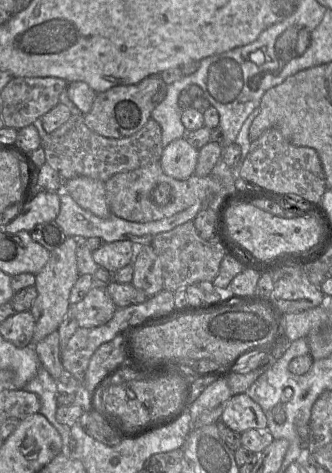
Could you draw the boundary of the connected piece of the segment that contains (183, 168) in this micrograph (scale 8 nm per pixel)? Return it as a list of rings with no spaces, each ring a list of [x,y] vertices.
[[[179,138],[164,147],[159,161],[166,175],[176,180],[186,180],[195,173],[199,150],[185,138]]]

